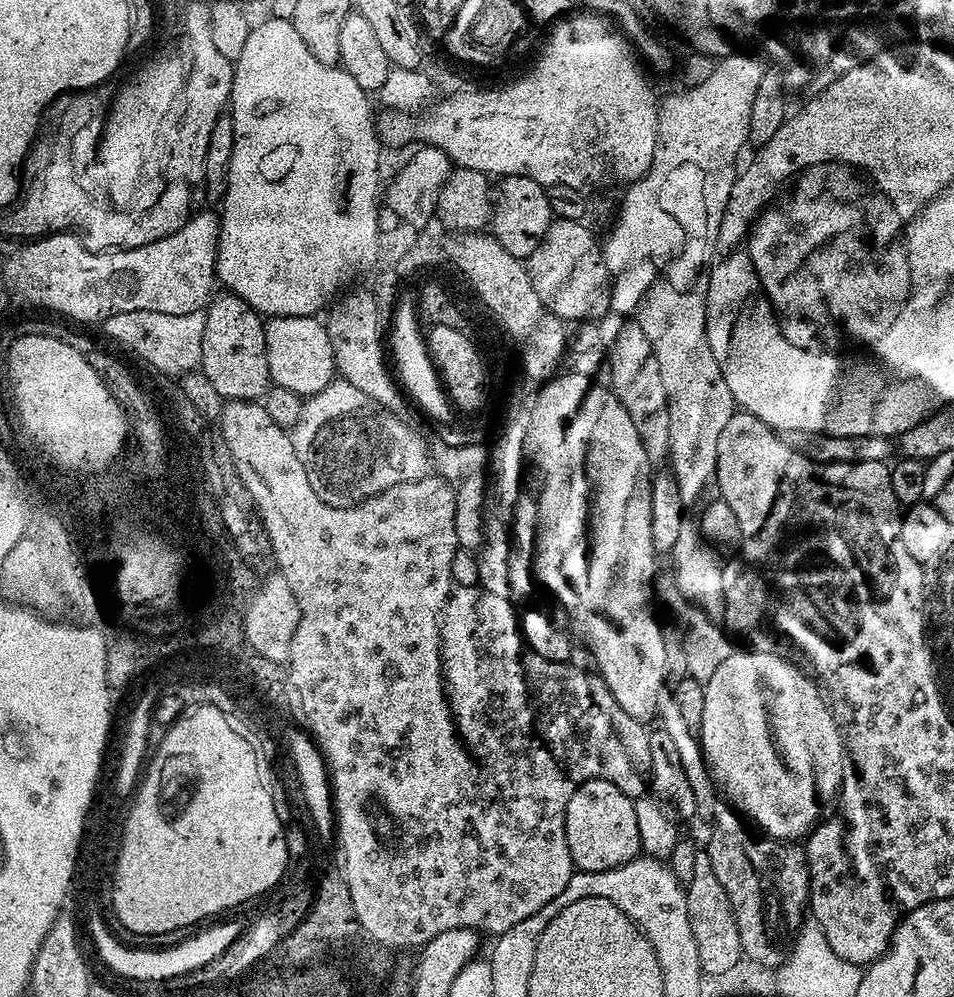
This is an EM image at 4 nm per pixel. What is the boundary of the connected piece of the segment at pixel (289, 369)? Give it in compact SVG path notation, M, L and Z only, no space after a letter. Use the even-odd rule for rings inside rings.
M273 316L265 323L266 362L270 366L272 384L292 390L300 397L307 398L326 390L326 386L337 379L336 351L330 342L328 325L316 316Z

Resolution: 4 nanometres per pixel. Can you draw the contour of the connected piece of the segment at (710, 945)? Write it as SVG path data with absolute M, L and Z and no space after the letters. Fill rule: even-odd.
M700 850L692 860L692 877L686 880L686 906L690 910L690 926L694 930L694 942L698 942L698 958L702 962L702 970L708 974L717 974L732 969L744 956L744 947L734 906L722 882L718 882L714 866L710 866L707 851Z

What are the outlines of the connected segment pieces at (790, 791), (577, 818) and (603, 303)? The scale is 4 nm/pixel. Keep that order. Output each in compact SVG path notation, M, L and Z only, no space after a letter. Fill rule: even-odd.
M734 650L730 654L730 658L726 658L726 662L722 662L722 666L718 666L717 672L704 683L706 710L702 710L702 734L700 735L704 761L708 763L710 774L713 780L716 781L717 789L722 793L723 799L741 817L751 821L765 837L785 842L800 842L811 833L817 824L821 823L822 817L825 815L824 807L832 799L833 803L841 791L846 771L844 737L840 735L840 727L836 724L836 717L832 714L829 701L826 699L821 685L803 667L797 666L791 659L785 658L776 652L743 651Z
M587 780L566 806L566 842L573 865L581 872L612 870L641 855L633 797L609 780Z
M553 219L538 250L530 254L526 267L538 298L565 322L599 321L612 307L612 275L604 261L601 241L579 220Z

